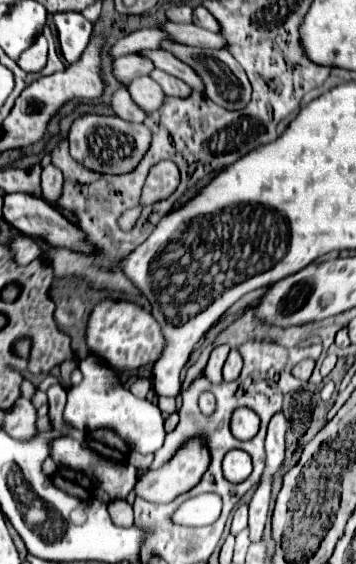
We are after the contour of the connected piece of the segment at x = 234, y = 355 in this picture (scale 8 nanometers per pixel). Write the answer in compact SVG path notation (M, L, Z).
M230 350L228 360L226 360L224 368L222 368L224 380L226 380L226 382L232 382L234 378L238 378L240 370L242 370L242 356L240 356L240 352L238 352L238 350Z

